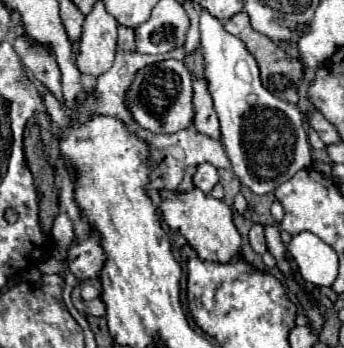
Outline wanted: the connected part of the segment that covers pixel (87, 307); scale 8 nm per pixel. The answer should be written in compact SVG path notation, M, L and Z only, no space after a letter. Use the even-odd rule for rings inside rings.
M78 286L72 292L72 302L78 308L78 312L82 312L82 314L90 314L90 316L104 316L106 314L104 312L104 304L100 302L100 298L94 298L94 300L88 300L88 302L82 300Z

